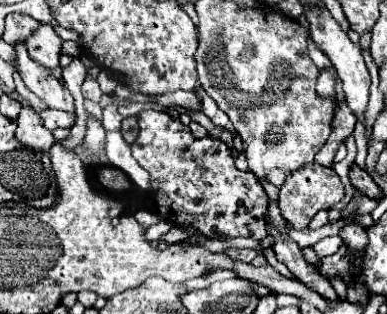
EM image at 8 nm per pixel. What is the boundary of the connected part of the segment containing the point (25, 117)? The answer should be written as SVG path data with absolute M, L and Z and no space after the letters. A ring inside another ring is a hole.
M24 105L18 119L16 119L16 137L20 143L24 143L26 147L32 147L32 149L42 149L42 151L48 151L52 145L54 145L54 135L52 131L48 131L44 125L42 125L42 119L40 115Z

